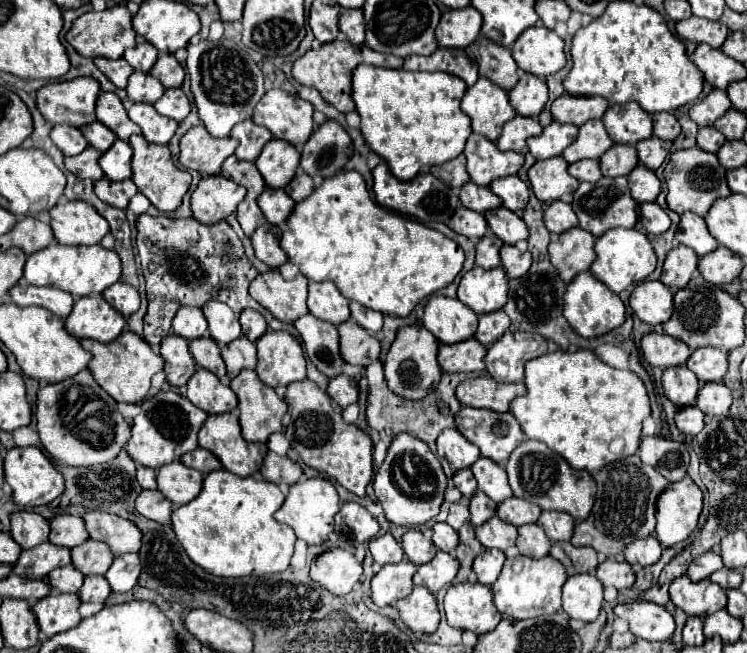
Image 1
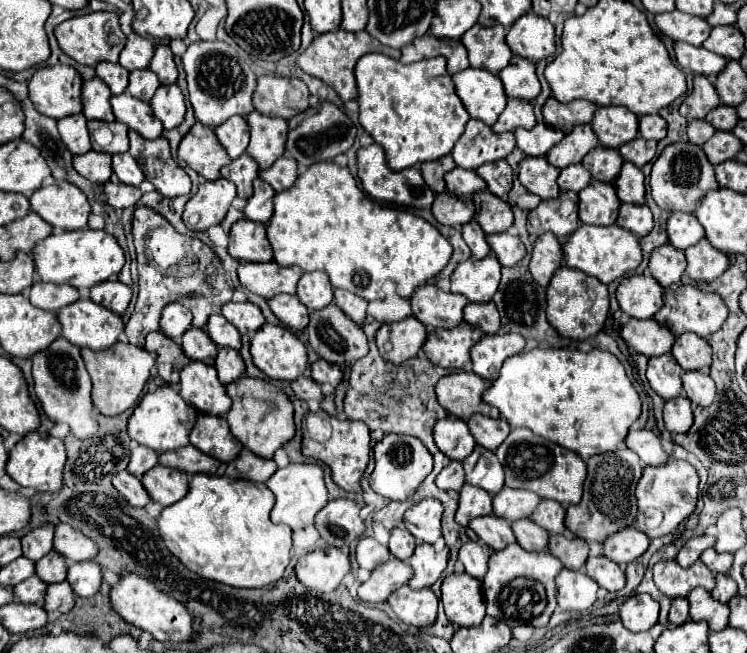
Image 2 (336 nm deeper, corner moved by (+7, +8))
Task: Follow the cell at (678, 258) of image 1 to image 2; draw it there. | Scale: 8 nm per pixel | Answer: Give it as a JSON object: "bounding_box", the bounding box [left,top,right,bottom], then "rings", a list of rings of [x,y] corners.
{"bounding_box":[649,244,685,288],"rings":[[[663,244],[653,250],[649,260],[651,276],[663,286],[669,288],[671,284],[679,284],[681,274],[685,272],[685,254],[673,248],[671,244]]]}

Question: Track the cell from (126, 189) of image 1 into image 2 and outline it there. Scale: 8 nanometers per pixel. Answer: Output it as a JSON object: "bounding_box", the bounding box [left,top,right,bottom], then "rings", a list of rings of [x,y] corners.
{"bounding_box":[105,180,141,208],"rings":[[[109,180],[105,184],[105,194],[109,196],[109,206],[111,208],[131,208],[137,204],[137,200],[141,198],[141,190],[139,188],[133,188],[133,186],[127,186],[123,182],[117,182],[117,180]]]}

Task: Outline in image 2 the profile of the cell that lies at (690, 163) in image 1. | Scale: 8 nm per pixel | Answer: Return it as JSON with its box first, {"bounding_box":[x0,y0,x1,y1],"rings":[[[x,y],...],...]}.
{"bounding_box":[649,142,719,214],"rings":[[[691,142],[669,144],[659,154],[659,158],[653,164],[651,176],[649,176],[649,186],[651,186],[651,196],[659,208],[663,208],[667,212],[689,212],[689,214],[693,214],[697,210],[697,206],[707,190],[719,188],[715,174],[713,174],[713,166],[705,158],[705,152]]]}

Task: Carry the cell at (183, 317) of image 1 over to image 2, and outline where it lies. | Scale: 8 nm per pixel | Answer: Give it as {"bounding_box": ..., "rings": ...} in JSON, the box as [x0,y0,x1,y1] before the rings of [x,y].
{"bounding_box":[161,304,191,340],"rings":[[[167,304],[161,312],[161,332],[173,340],[179,340],[181,334],[191,326],[191,312],[183,304]]]}

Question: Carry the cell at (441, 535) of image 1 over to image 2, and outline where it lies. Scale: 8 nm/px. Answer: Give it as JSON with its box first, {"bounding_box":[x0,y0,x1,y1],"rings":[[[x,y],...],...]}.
{"bounding_box":[403,498,443,544],"rings":[[[425,498],[403,514],[403,524],[417,538],[417,542],[433,544],[441,538],[441,514],[443,504],[435,498]]]}

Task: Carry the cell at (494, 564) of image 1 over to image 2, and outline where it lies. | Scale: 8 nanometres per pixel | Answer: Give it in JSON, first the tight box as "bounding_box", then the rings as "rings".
{"bounding_box":[459,542,491,580],"rings":[[[467,542],[459,550],[459,560],[463,562],[465,572],[475,576],[475,578],[479,578],[479,580],[487,572],[489,556],[491,556],[491,548],[485,546],[483,542]]]}

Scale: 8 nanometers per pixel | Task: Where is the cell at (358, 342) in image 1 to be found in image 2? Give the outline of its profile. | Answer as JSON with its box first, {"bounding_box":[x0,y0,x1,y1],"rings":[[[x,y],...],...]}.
{"bounding_box":[309,304,367,364],"rings":[[[335,304],[309,314],[309,344],[327,362],[351,364],[367,354],[367,338],[363,330],[351,322]]]}

